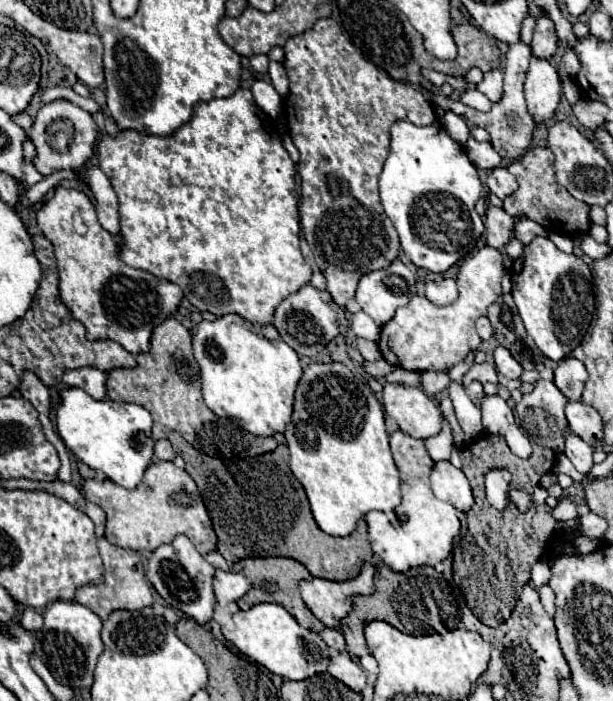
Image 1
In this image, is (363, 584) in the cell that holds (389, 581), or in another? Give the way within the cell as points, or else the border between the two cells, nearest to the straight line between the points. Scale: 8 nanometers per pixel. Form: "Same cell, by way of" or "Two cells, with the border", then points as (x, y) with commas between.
Two cells, with the border (353, 609), (353, 601), (356, 596), (370, 595), (372, 594), (372, 592), (374, 592), (375, 586), (373, 581), (375, 573), (377, 572), (375, 566)

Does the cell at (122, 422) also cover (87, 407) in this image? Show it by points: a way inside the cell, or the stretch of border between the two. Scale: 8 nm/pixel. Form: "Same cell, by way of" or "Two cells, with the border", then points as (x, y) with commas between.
Same cell, by way of (111, 429)

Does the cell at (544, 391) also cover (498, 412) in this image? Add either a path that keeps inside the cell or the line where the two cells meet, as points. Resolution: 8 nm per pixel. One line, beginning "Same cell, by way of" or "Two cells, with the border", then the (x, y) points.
Two cells, with the border (513, 408), (514, 412), (516, 413), (516, 419), (519, 425), (524, 429), (524, 432), (528, 435), (529, 441), (534, 446)

